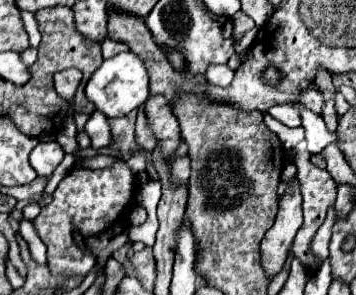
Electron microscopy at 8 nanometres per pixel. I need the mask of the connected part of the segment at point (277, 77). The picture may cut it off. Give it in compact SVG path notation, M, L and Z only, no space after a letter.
M275 66L265 68L265 70L263 70L263 74L261 74L261 78L263 78L263 80L265 80L265 84L267 84L267 86L271 86L271 88L279 88L277 84L281 84L281 82L283 82L283 76L281 76L281 72L279 72Z

